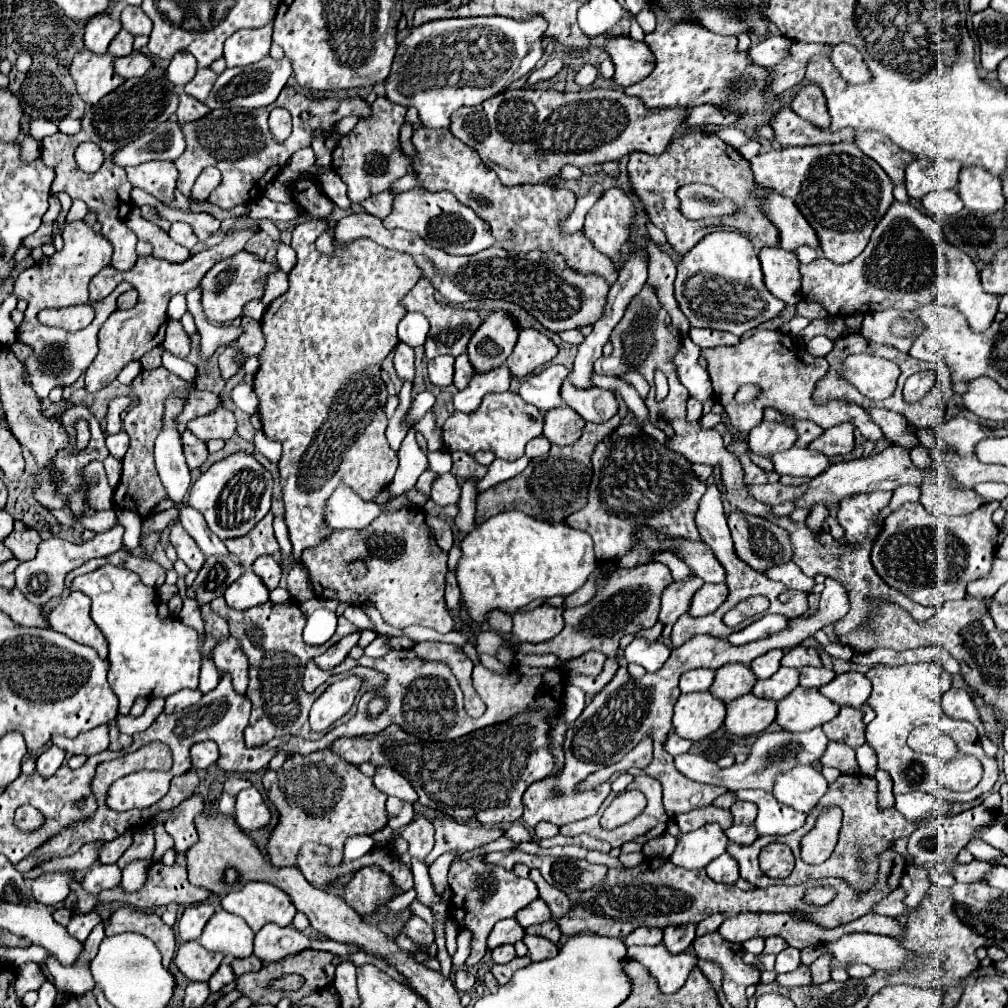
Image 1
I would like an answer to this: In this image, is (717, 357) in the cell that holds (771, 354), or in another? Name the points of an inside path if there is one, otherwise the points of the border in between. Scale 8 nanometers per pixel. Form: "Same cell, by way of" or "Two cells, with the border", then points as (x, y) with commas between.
Same cell, by way of (771, 360)

